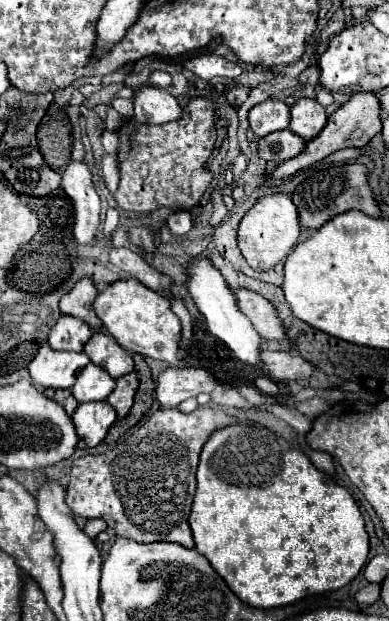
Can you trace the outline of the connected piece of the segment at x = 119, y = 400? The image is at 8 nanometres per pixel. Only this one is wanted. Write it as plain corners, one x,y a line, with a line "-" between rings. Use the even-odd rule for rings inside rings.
129,372
125,374
123,378
117,378
117,386
115,390
109,394
107,402
117,410
117,418
125,418
129,408
133,406
133,396
135,396
135,390
139,386
139,376
137,372

